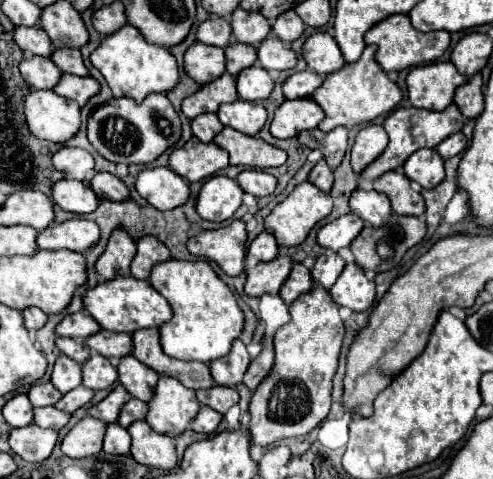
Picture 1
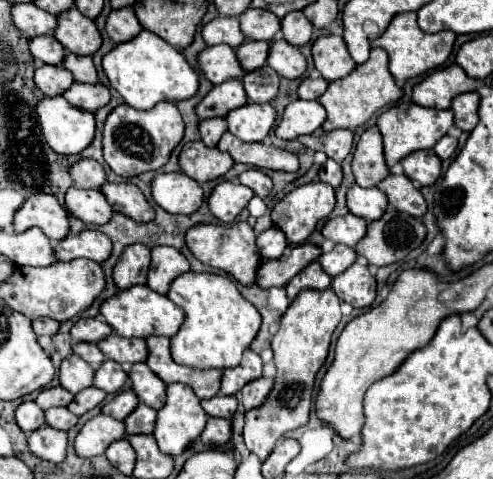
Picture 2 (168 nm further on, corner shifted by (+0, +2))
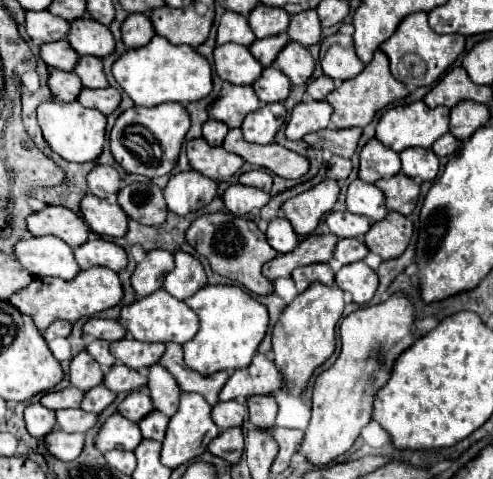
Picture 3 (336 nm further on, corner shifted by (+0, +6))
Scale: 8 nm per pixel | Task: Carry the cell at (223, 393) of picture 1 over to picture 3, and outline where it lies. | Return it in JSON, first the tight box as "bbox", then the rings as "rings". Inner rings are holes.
{"bbox":[211,400,247,430],"rings":[[[229,400],[229,402],[217,402],[211,408],[211,418],[213,422],[225,430],[225,428],[233,428],[233,426],[241,426],[243,420],[247,416],[247,406],[237,402],[237,400]]]}

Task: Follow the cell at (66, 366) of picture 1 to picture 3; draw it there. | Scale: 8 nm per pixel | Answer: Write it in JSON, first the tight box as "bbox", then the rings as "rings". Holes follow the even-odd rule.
{"bbox":[69,352,103,390],"rings":[[[79,352],[69,364],[69,382],[79,390],[89,390],[103,380],[101,366],[87,354]]]}

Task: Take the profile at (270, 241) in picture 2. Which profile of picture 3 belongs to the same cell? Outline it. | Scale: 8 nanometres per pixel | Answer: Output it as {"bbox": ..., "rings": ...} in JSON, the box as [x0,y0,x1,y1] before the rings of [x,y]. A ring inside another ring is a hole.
{"bbox":[267,218,299,254],"rings":[[[273,218],[267,228],[267,242],[273,250],[277,250],[279,254],[285,254],[297,246],[299,236],[295,234],[287,218]]]}

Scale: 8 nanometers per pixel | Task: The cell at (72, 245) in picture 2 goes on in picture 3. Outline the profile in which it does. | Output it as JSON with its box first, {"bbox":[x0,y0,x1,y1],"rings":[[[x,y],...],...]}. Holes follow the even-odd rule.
{"bbox":[73,238,127,272],"rings":[[[89,238],[85,244],[77,246],[73,254],[81,270],[89,266],[107,266],[113,272],[119,272],[127,266],[125,250],[119,244],[105,238]]]}

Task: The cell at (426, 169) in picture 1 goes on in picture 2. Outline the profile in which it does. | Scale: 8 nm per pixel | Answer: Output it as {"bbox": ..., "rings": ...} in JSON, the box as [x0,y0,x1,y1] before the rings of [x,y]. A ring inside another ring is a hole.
{"bbox":[401,150,441,186],"rings":[[[433,150],[411,152],[405,160],[401,160],[401,166],[411,180],[419,182],[419,186],[433,186],[441,176],[441,160],[433,154]]]}

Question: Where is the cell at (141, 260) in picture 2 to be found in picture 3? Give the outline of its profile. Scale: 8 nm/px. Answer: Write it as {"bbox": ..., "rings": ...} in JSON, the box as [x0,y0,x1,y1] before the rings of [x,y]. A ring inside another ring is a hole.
{"bbox":[131,250,173,296],"rings":[[[149,250],[147,256],[135,266],[131,274],[131,286],[139,296],[151,294],[151,290],[161,288],[161,276],[173,268],[173,254],[167,250]]]}

